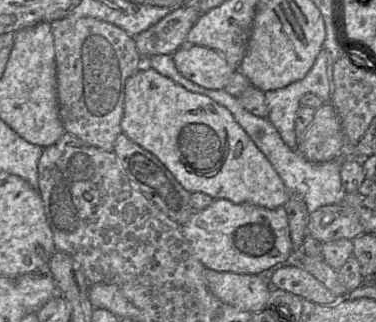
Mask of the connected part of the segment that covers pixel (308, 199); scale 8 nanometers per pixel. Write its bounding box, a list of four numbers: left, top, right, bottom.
[142,55,346,213]

